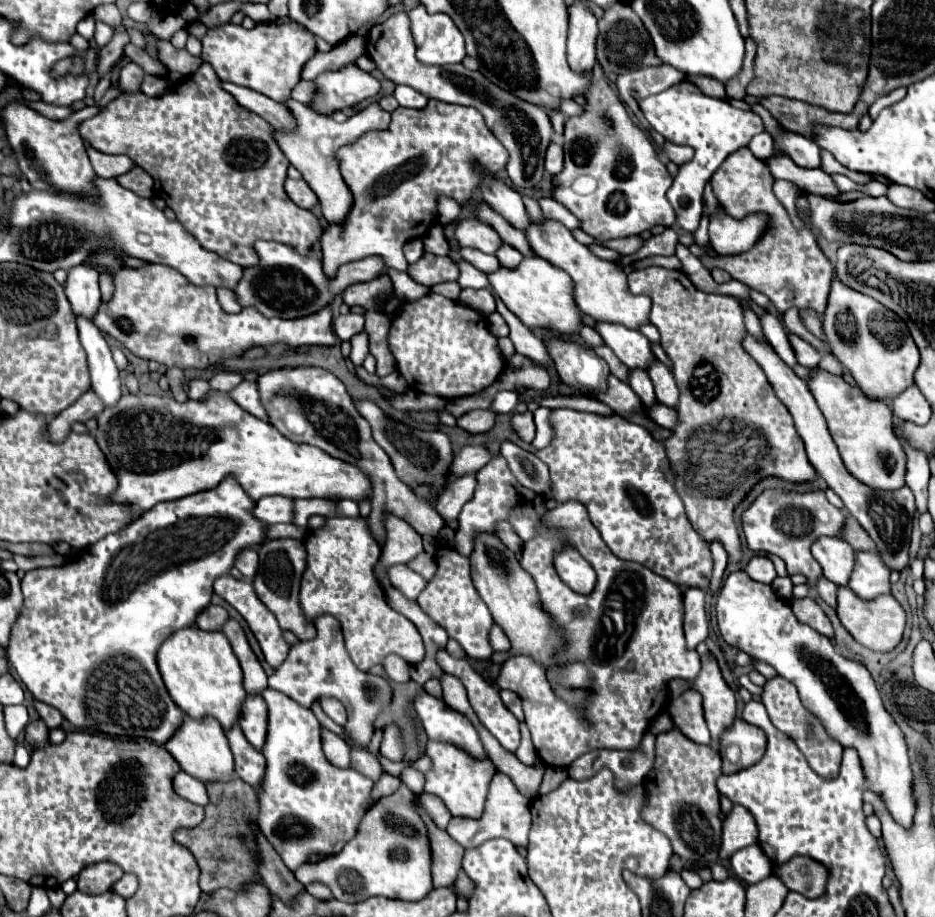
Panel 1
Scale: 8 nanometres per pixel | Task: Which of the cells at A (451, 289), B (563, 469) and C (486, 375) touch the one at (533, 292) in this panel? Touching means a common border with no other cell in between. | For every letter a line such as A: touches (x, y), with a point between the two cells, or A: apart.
A: apart
B: apart
C: apart

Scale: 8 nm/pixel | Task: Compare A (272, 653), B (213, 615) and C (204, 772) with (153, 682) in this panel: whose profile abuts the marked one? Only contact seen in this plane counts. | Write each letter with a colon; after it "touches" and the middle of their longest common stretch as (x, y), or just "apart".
A: touches (215, 579)
B: touches (199, 612)
C: touches (175, 731)

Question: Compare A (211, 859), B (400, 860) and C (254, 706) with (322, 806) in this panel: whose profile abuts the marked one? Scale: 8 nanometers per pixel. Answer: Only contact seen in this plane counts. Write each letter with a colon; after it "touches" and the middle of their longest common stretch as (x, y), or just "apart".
A: touches (258, 805)
B: touches (348, 840)
C: touches (266, 720)

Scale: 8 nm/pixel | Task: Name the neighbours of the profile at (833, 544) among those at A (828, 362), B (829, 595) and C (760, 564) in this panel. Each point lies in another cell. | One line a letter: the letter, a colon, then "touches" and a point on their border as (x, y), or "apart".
A: apart
B: touches (830, 580)
C: apart

